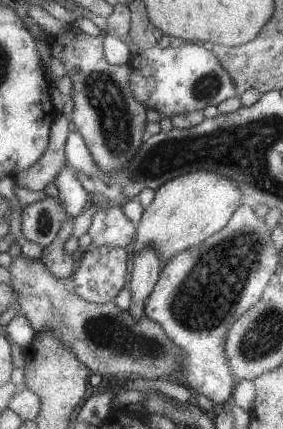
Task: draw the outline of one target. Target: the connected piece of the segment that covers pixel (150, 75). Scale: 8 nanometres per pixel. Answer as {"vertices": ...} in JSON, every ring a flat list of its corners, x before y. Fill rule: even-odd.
{"vertices":[[206,42,184,44,179,48,138,48,131,57,133,74,130,85,134,97,148,109,160,113,161,118,172,118,180,113,192,113,206,109,208,106,219,106,228,98,238,93,236,81,226,69,212,46]]}

